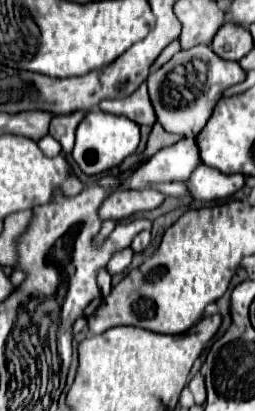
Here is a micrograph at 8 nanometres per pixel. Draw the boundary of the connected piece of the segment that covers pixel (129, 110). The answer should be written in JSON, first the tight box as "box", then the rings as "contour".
{"box":[99,84,155,126],"contour":[[[141,84],[127,98],[121,98],[121,100],[103,100],[99,104],[99,108],[105,110],[105,112],[109,112],[109,114],[127,116],[129,120],[135,120],[137,124],[147,124],[147,126],[155,124],[155,110],[153,110],[149,94],[147,94],[147,84]]]}

